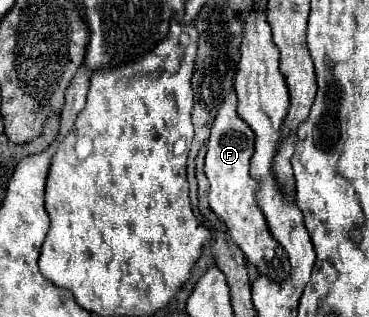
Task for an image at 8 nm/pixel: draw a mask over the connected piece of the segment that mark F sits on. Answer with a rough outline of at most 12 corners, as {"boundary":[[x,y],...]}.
{"boundary":[[222,103],[208,139],[210,207],[266,273],[278,243],[250,175],[254,131]]}

